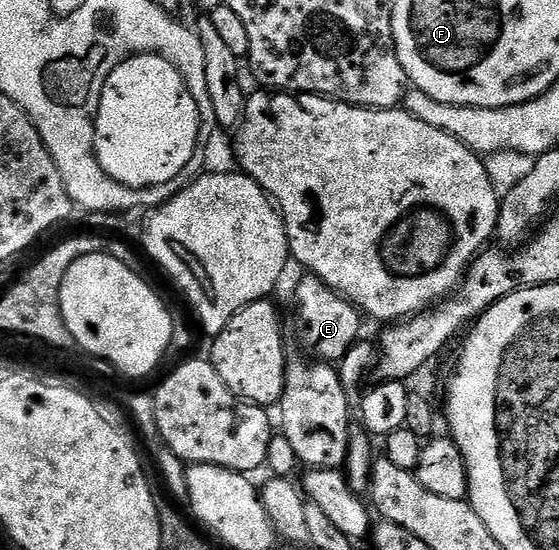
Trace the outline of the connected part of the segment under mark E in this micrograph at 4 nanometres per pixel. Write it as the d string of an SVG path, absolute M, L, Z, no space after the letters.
M309 273L303 276L294 291L294 299L298 302L298 323L302 326L302 347L307 351L305 354L315 355L313 358L319 363L341 364L343 357L363 338L364 316L345 296L324 285L320 277Z

